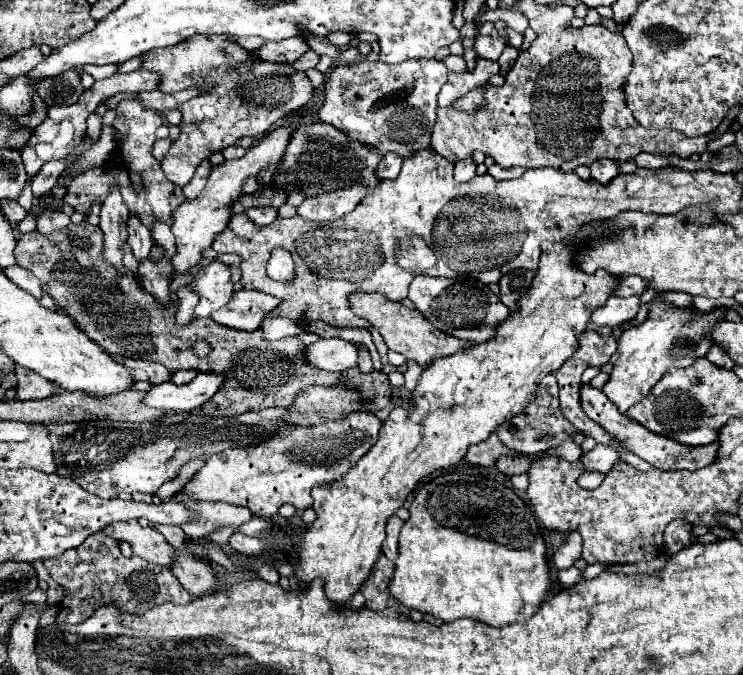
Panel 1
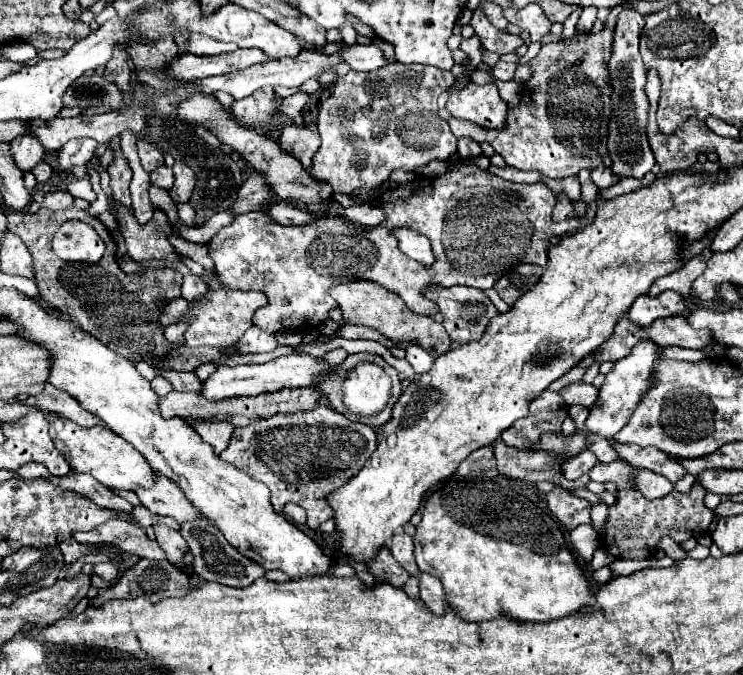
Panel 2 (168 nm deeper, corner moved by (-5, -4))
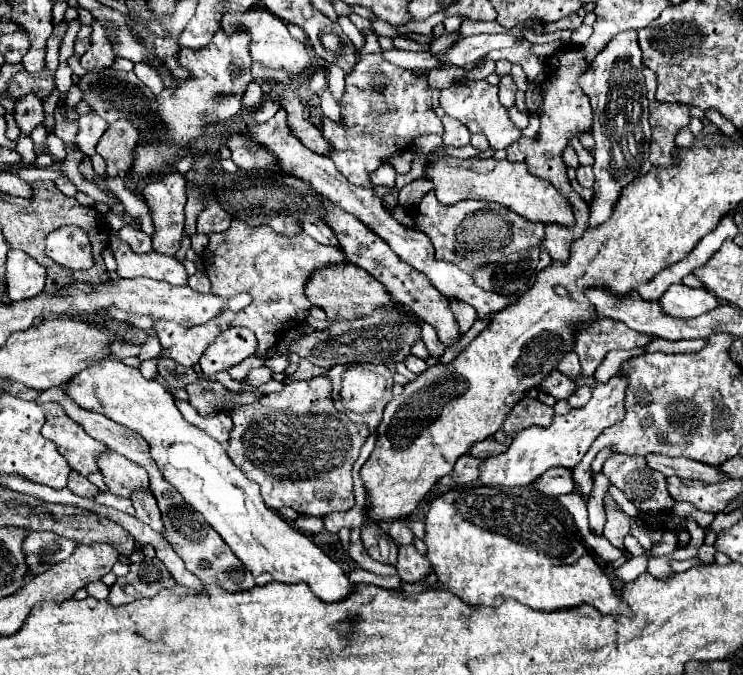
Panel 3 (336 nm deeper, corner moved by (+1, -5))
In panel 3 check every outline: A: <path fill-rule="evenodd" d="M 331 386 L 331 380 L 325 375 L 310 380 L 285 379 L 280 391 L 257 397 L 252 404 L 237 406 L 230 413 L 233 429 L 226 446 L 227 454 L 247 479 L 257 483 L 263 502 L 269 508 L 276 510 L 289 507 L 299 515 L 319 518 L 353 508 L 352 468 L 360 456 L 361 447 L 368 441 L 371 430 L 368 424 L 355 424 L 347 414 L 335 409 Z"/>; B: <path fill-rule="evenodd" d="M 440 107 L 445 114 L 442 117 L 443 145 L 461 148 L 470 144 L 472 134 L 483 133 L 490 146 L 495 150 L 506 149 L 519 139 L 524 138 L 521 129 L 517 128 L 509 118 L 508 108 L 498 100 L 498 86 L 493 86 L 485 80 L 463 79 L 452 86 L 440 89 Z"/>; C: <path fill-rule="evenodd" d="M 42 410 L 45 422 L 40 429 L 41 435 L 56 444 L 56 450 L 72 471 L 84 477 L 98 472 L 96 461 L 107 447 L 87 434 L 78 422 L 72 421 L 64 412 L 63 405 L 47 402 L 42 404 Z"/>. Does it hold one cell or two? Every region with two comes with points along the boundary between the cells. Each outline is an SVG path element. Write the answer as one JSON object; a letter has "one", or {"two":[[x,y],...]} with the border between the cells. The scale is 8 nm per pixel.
{"A":"one","B":{"two":[[446,115],[450,115],[460,121],[471,134]]},"C":"one"}

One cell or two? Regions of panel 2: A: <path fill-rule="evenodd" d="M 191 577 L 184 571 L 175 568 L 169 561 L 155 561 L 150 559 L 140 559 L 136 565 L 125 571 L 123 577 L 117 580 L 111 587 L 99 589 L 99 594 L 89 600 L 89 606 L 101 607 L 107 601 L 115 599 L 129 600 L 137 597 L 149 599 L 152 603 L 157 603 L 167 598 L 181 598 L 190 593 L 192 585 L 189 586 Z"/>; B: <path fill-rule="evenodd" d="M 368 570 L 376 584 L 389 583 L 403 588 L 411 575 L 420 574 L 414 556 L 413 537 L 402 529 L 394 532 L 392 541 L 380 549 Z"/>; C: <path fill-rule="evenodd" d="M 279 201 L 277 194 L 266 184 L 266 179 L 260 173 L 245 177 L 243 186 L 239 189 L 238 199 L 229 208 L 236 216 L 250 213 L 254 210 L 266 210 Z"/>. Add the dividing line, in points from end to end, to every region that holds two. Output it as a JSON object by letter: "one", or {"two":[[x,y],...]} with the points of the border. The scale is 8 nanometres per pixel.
{"A":"one","B":{"two":[[387,545],[388,551],[409,576]]},"C":"one"}

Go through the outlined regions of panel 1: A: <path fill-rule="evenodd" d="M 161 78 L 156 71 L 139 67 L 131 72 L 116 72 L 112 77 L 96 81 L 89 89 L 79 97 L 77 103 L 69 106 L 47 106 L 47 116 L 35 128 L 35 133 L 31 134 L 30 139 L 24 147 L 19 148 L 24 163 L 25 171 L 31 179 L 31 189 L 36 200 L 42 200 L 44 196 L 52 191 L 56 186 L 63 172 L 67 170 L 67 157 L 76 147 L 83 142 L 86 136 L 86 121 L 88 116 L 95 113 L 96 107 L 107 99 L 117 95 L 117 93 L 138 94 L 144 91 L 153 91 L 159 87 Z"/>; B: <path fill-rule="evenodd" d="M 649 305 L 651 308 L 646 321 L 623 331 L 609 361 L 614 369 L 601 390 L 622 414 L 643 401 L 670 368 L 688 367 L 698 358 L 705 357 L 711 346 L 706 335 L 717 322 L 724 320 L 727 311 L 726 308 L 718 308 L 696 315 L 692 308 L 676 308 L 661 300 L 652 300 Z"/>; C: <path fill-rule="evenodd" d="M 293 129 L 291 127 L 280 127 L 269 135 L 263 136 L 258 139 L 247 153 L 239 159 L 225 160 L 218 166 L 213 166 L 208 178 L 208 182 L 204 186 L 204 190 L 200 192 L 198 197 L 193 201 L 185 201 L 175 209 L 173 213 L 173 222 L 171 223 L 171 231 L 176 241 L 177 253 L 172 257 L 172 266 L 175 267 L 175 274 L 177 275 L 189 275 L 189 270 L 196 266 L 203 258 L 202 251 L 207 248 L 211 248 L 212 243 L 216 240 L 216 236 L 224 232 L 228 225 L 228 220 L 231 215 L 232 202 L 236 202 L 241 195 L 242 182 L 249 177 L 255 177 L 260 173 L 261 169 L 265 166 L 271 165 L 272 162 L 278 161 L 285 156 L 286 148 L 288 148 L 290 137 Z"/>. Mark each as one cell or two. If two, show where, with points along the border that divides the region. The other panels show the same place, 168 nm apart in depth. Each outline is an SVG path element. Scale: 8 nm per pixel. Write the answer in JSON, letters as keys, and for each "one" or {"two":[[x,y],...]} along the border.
{"A":{"two":[[66,158],[48,160],[32,179]]},"B":"one","C":"one"}

